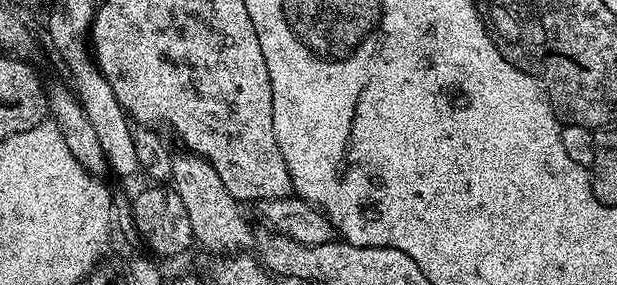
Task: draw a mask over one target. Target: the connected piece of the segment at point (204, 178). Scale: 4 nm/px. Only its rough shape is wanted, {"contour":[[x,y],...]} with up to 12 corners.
{"contour":[[179,151],[169,183],[194,240],[253,249],[255,229],[203,156]]}

